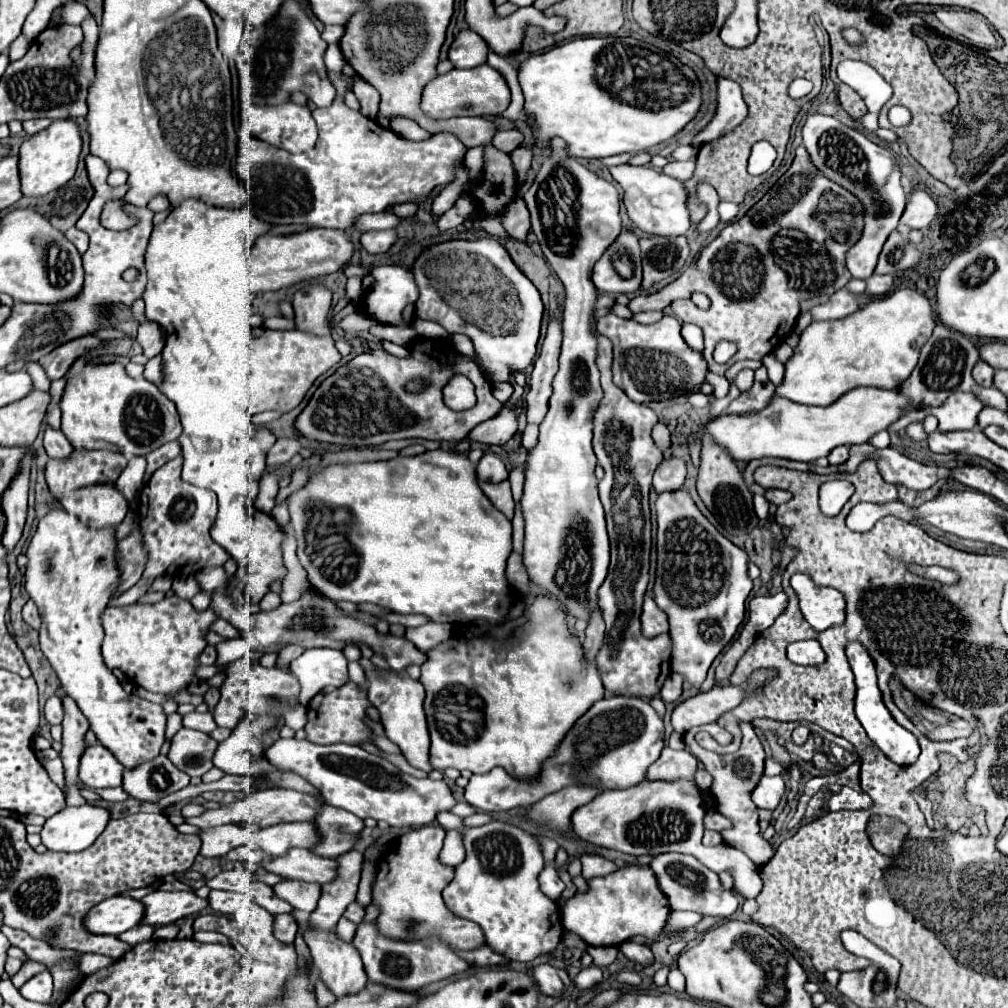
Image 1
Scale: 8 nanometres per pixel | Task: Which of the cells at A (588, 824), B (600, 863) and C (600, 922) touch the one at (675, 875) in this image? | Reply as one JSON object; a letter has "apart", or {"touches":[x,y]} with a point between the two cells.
{"A":{"touches":[677,852]},"B":"apart","C":{"touches":[660,887]}}

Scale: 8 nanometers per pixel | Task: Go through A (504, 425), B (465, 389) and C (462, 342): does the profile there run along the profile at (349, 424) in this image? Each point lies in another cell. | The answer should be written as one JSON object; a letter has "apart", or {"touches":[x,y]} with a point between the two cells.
{"A":{"touches":[485,420]},"B":{"touches":[474,392]},"C":{"touches":[456,351]}}

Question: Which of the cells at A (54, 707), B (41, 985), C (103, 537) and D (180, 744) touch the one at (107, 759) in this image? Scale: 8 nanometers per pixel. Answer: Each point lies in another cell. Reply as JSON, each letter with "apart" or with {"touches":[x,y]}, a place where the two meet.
{"A":"apart","B":"apart","C":{"touches":[112,753]},"D":"apart"}

